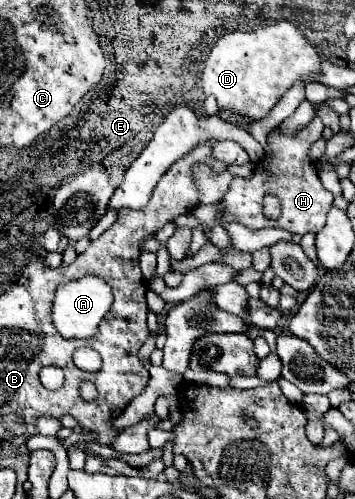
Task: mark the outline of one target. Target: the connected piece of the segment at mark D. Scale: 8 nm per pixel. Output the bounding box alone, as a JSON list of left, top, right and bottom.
[202,20,322,120]

